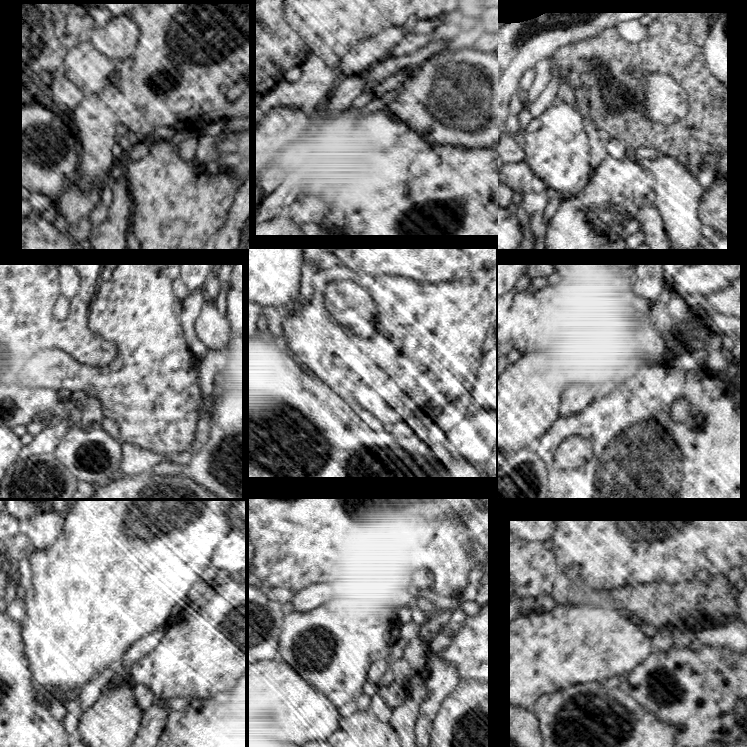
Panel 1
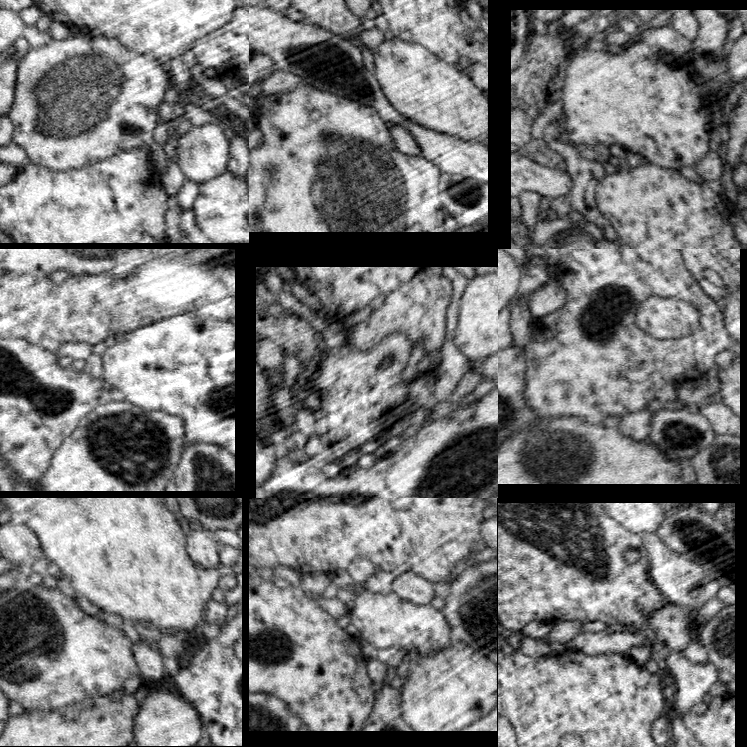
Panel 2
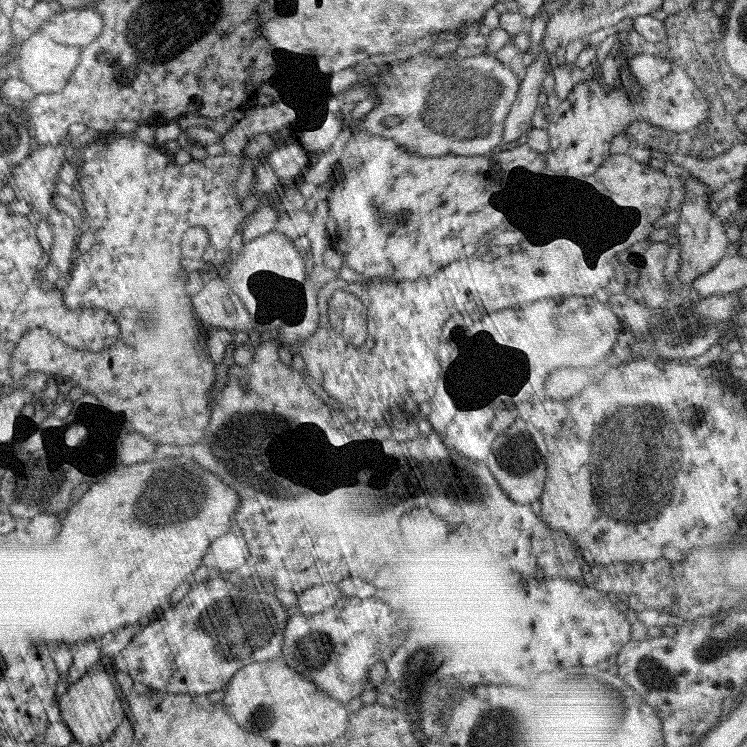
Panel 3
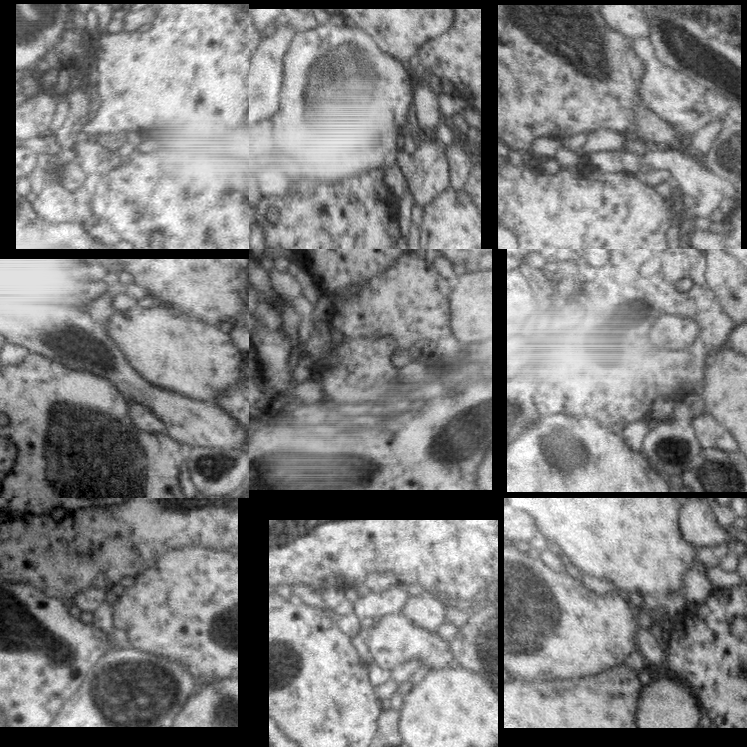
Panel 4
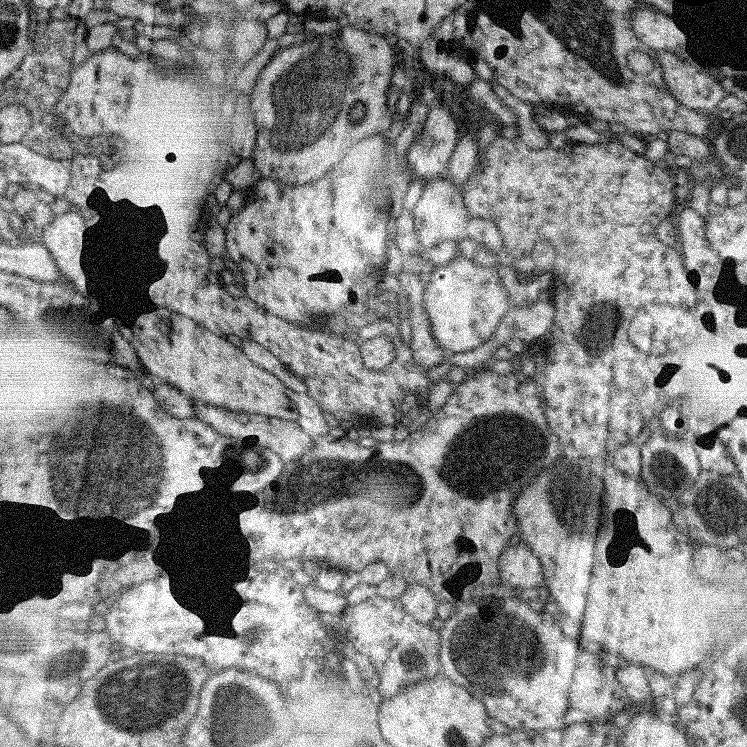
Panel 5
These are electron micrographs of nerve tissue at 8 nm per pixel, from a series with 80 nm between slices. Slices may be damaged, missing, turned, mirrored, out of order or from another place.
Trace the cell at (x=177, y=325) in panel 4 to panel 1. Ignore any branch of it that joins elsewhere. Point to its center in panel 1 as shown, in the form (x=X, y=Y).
(x=522, y=404)

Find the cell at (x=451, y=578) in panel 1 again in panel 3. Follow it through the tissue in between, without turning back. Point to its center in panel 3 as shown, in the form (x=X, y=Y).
(x=420, y=530)

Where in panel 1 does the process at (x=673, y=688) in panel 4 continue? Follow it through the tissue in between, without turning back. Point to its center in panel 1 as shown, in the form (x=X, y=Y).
(x=111, y=725)

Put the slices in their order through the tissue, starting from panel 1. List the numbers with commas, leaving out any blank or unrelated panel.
1, 3, 5, 2, 4

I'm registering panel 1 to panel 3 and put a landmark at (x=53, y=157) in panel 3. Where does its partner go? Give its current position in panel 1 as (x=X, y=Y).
(x=98, y=170)

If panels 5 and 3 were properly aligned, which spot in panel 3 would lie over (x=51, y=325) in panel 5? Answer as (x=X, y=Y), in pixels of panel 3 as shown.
(x=707, y=333)

